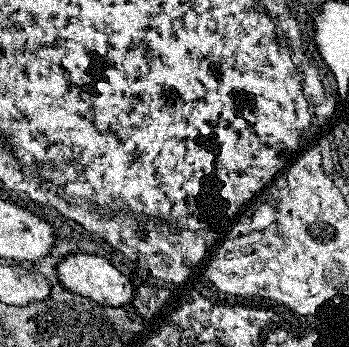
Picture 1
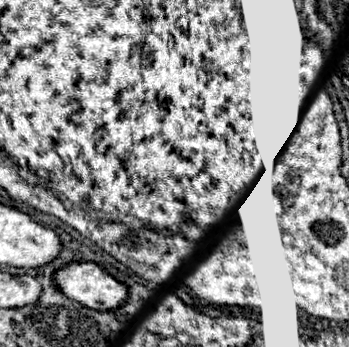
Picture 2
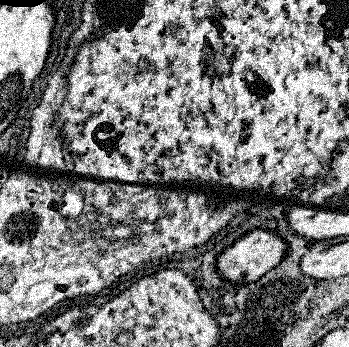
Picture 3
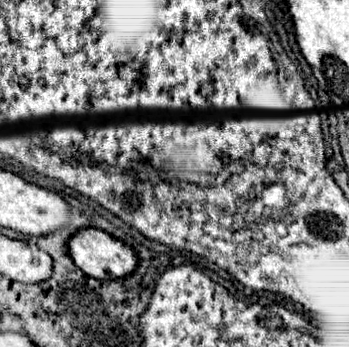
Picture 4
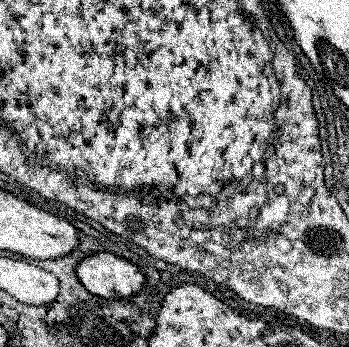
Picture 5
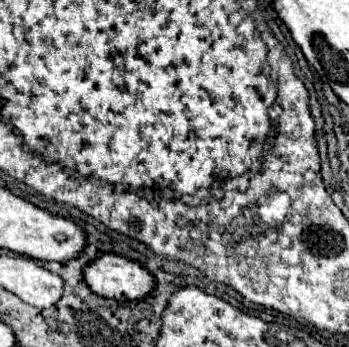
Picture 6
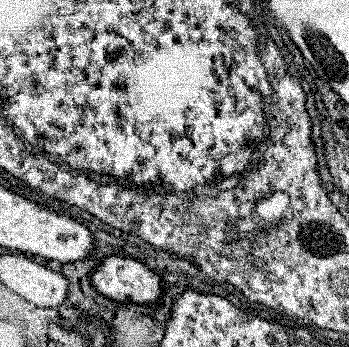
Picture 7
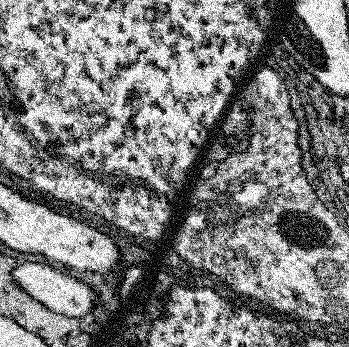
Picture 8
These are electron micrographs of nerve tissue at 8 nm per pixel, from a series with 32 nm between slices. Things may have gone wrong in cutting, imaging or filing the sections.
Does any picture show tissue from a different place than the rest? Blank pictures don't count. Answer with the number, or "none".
none

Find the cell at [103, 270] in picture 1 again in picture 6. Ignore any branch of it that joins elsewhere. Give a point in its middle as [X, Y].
[111, 276]

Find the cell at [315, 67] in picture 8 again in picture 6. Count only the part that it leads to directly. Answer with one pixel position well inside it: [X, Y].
[325, 19]

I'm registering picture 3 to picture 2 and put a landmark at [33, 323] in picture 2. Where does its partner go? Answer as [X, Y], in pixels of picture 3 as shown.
[308, 289]

